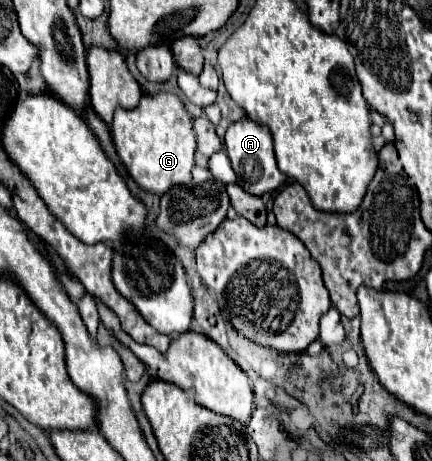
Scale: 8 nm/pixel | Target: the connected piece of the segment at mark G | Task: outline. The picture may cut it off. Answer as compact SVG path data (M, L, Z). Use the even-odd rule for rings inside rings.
M160 90L156 94L142 94L136 108L116 108L110 132L120 160L144 190L160 196L164 190L170 190L170 186L190 182L196 134L192 116L174 92Z

